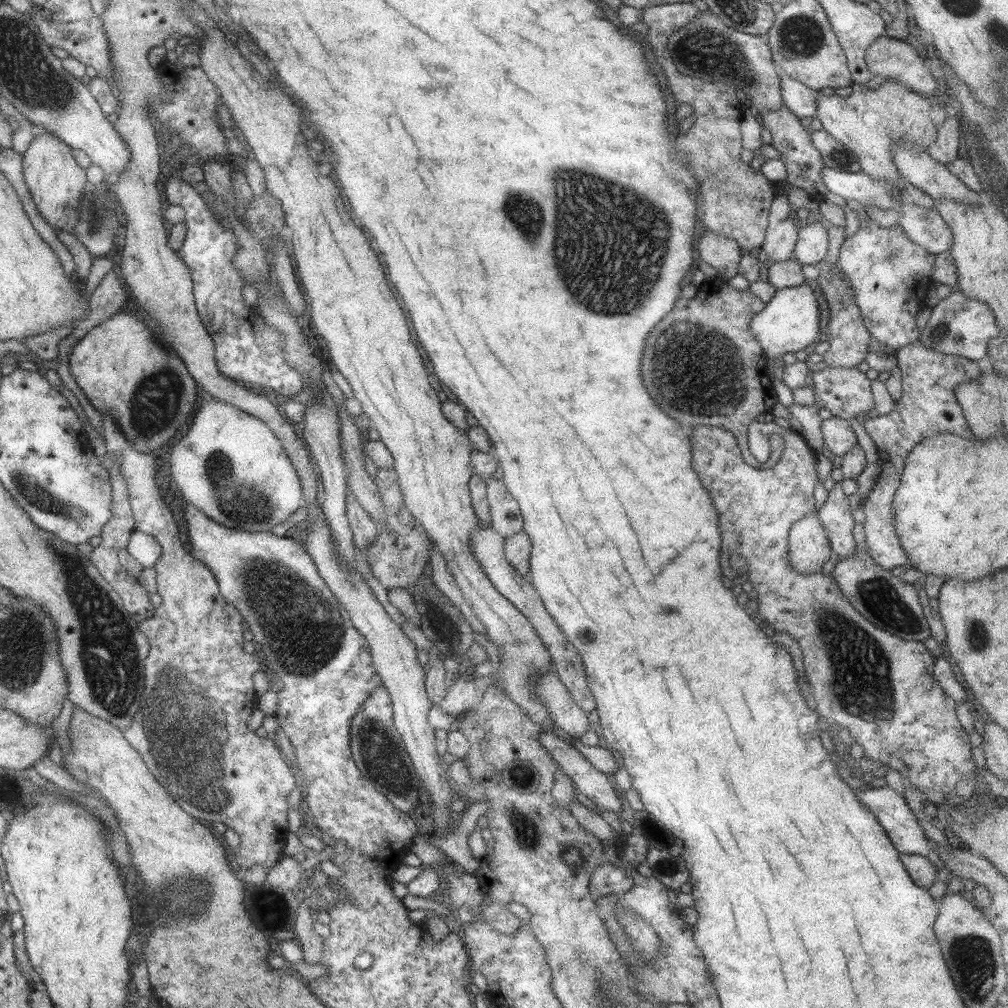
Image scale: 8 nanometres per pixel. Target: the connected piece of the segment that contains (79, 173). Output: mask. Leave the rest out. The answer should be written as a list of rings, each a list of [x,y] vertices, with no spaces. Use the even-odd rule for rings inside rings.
[[[50,132],[47,133],[39,137],[34,135],[22,154],[23,180],[37,212],[45,219],[45,222],[51,228],[72,233],[78,221],[78,210],[75,208],[81,198],[81,193],[88,185],[85,169],[75,163],[69,146]]]

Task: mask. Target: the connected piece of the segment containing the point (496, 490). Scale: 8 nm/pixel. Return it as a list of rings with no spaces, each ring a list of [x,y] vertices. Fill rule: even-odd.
[[[502,479],[486,480],[486,499],[490,508],[490,527],[503,538],[523,528],[523,517],[517,501],[509,494]]]

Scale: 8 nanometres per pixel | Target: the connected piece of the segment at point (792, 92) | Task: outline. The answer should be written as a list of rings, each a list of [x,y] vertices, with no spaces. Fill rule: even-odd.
[[[780,74],[780,97],[785,105],[799,119],[815,117],[818,91]]]

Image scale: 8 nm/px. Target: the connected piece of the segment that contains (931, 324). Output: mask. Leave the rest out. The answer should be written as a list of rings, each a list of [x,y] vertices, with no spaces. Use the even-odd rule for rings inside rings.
[[[955,288],[945,299],[941,299],[935,307],[931,308],[930,316],[917,340],[921,346],[943,355],[977,361],[986,356],[987,342],[995,336],[1002,336],[989,307],[984,302],[967,298]]]

